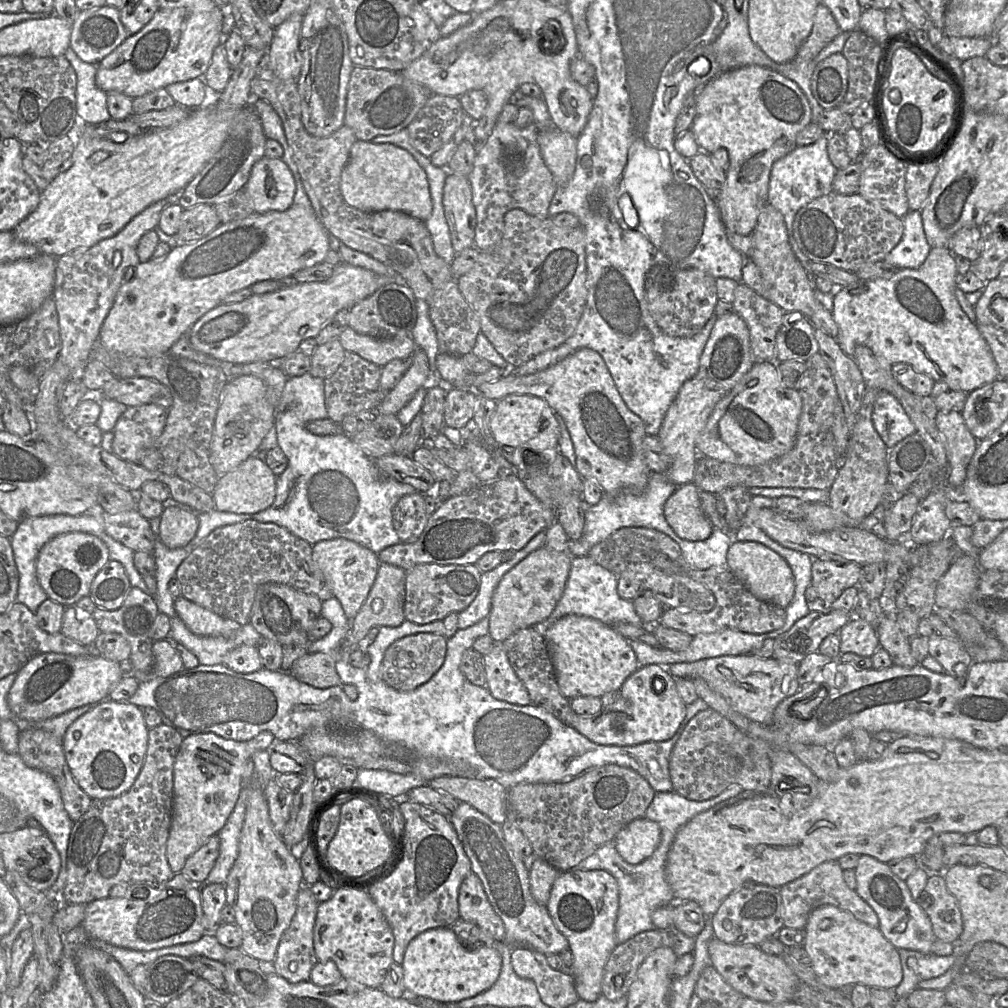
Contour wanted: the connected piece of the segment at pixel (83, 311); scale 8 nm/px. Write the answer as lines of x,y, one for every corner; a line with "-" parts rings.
173,194
171,196
168,196
152,205
147,207
145,210
143,210
141,213
139,213
137,216
135,216
123,229
121,229
116,235
101,240
94,246
88,248
88,249
81,249
80,251
73,251
69,254
66,254
64,256
61,256
56,259
56,271
55,271
55,286
53,291
53,298
56,305
56,310
58,313
59,318
59,327
60,327
60,335
61,335
61,350
58,356
58,360
61,360
71,371
71,377
75,374
80,374
83,370
86,363
91,359
92,349
93,346
98,342
98,338
100,335
101,327
111,309
113,306
115,296
119,290
119,288
125,283
125,273
129,269
133,269
133,276
134,276
134,268
140,263
139,257
137,255
137,245
139,243
140,238
148,231
154,230
159,225
159,217
162,211
168,207
169,205
178,202
178,194

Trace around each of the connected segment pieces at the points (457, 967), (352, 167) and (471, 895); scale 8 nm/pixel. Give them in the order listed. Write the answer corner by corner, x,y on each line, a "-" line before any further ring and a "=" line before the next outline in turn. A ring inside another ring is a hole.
439,927
422,932
408,944
401,966
407,991
441,1003
457,1003
491,988
501,964
501,955
495,948
467,951
450,927
=
356,140
341,174
340,190
349,206
364,212
400,211
423,222
432,212
425,171
406,150
393,144
=
470,873
461,882
458,894
459,917
477,925
496,941
505,940
505,927
485,893
480,878

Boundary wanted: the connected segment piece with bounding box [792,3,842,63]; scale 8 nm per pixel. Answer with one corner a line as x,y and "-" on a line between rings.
819,3
811,33
799,47
796,57
792,61
800,63
815,58
841,32
829,8

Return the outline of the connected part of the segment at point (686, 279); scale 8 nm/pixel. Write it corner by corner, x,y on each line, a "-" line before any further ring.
666,262
653,265
645,274
649,312
657,326
672,337
690,338
699,333
715,313
716,279
698,269
680,269

